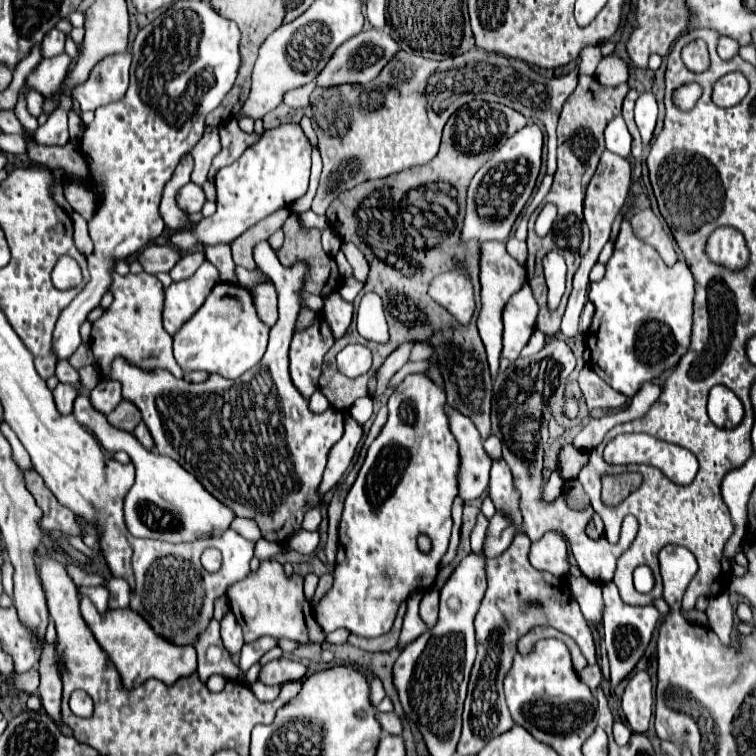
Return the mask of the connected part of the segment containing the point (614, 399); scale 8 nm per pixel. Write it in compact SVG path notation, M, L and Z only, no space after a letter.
M604 382L604 386L580 386L582 394L586 396L586 404L588 408L622 408L628 398L620 392L616 392L614 388L608 388L608 384Z

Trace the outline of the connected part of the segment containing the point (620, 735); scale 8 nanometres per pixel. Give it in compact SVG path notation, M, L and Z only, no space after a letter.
M614 722L614 740L618 746L624 746L630 740L630 734L632 734L632 730L626 724Z

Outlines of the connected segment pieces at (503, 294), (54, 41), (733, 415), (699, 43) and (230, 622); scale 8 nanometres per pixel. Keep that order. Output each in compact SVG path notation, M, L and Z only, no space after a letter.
M484 242L480 244L480 284L482 284L482 310L478 316L478 330L482 336L482 342L486 346L490 374L496 378L496 368L500 364L500 352L502 352L502 310L508 302L508 298L518 292L526 282L526 270L520 266L508 252L504 242Z
M50 30L46 36L44 36L44 42L42 42L42 54L44 58L52 58L52 56L58 56L60 52L64 52L64 32L60 30Z
M714 386L708 398L708 416L720 428L734 428L742 420L744 408L742 402L732 394L732 390L728 390L726 386Z
M694 40L692 44L688 44L682 52L682 58L684 64L694 72L704 72L710 66L710 54L704 40Z
M228 612L222 622L220 622L220 628L222 628L222 640L224 640L224 648L234 656L242 650L244 646L244 640L242 640L242 628L238 626L236 618L232 616L232 612Z

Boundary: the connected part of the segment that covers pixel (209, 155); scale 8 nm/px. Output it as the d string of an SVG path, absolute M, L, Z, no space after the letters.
M206 128L202 140L192 148L192 158L194 158L194 172L192 172L192 182L204 184L207 181L208 170L212 164L212 158L222 150L220 138L218 138L218 128Z

